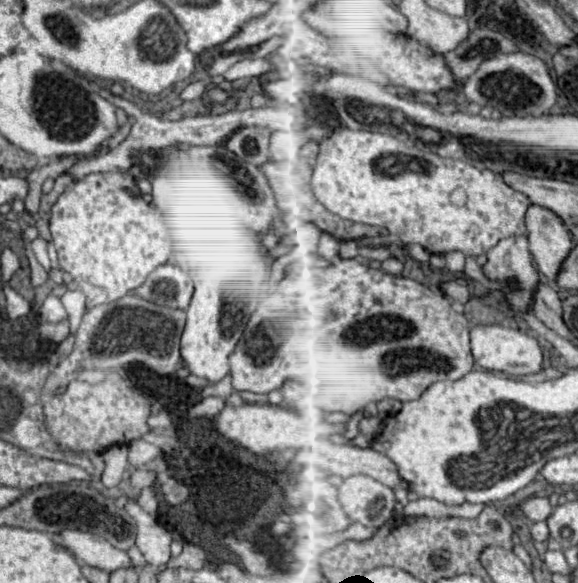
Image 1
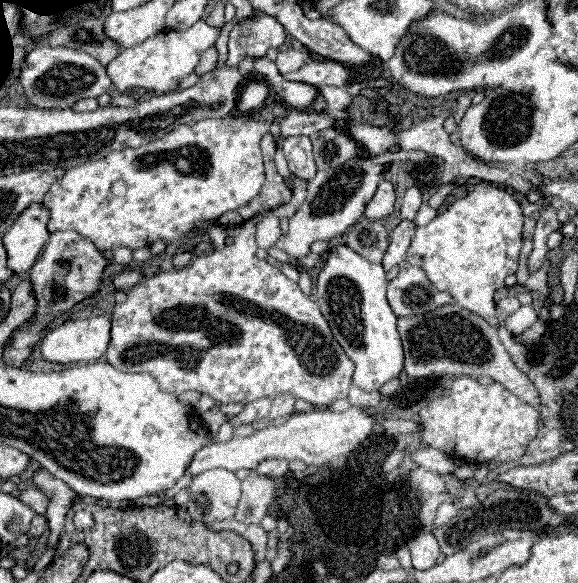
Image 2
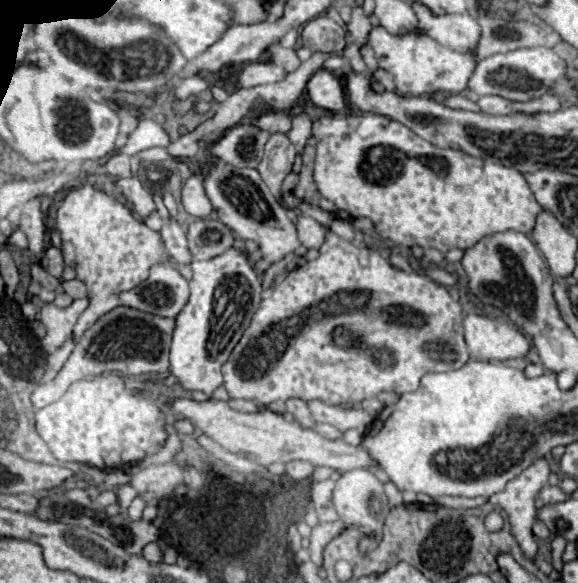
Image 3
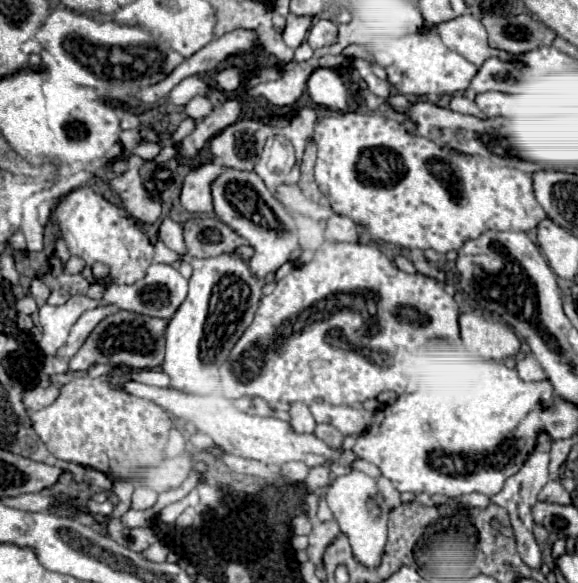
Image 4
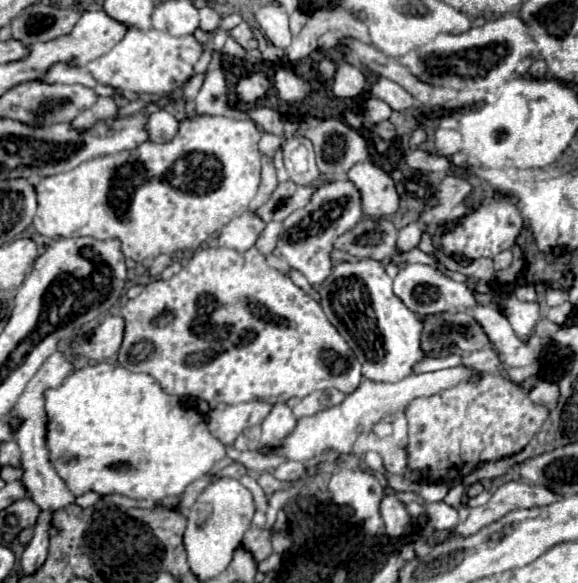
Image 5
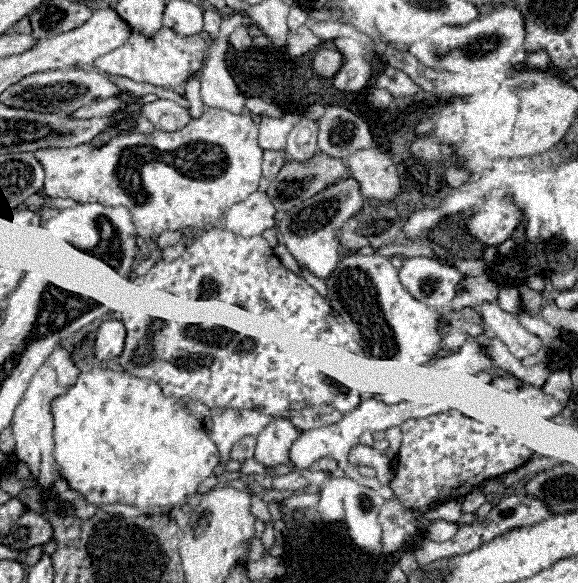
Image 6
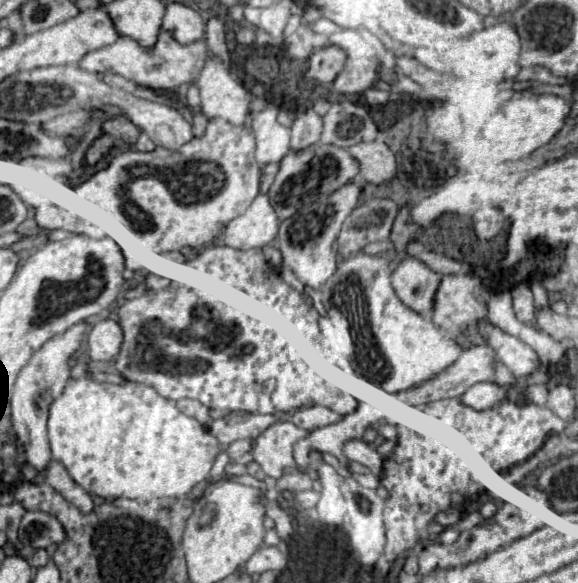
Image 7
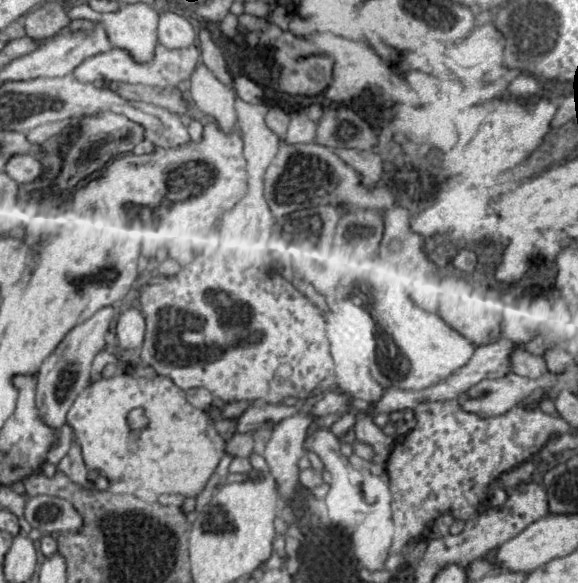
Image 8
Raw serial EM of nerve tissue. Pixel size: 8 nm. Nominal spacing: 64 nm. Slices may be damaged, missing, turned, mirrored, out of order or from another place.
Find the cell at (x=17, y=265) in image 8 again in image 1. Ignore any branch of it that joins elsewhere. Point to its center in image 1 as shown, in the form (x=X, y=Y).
(x=549, y=240)

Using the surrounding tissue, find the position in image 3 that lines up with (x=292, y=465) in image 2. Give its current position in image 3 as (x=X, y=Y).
(x=285, y=465)

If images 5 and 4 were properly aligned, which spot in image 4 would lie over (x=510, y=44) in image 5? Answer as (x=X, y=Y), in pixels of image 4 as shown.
(x=67, y=41)

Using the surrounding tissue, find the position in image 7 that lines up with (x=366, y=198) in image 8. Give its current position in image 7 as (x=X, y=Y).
(x=374, y=186)

